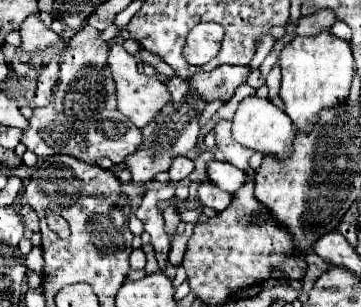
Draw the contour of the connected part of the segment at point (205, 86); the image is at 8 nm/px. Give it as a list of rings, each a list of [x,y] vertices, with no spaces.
[[[250,63],[248,65],[222,65],[214,71],[200,71],[190,79],[190,85],[206,97],[206,101],[222,99],[230,101],[238,85],[246,83],[246,77],[250,73]]]

